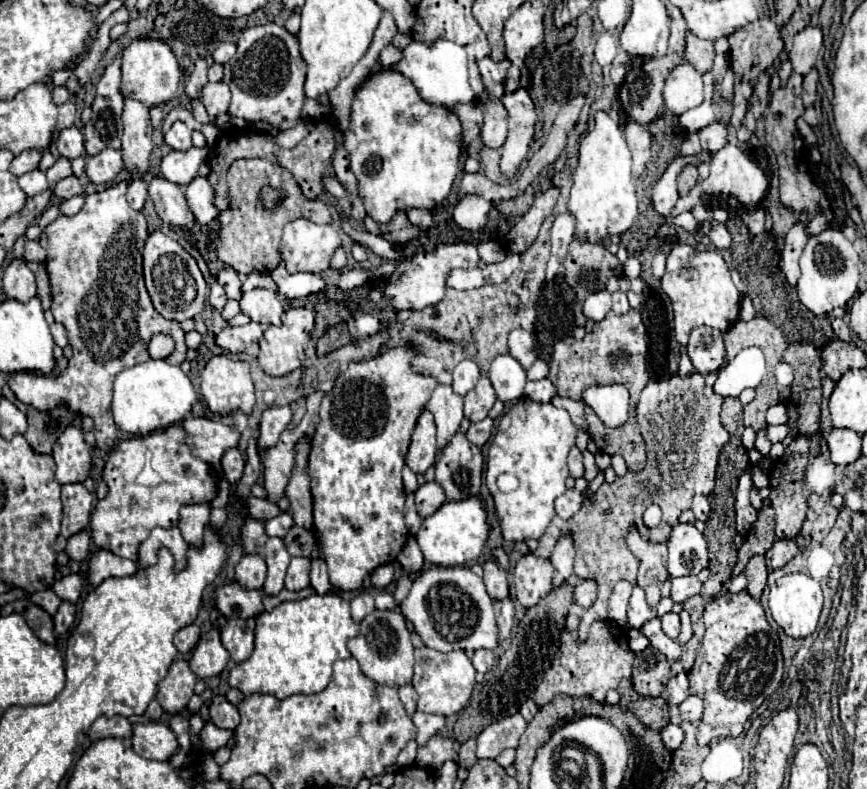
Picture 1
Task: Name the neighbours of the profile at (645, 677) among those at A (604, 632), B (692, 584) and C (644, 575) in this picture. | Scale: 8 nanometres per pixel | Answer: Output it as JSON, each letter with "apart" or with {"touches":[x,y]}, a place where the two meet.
{"A":{"touches":[632,669]},"B":"apart","C":"apart"}

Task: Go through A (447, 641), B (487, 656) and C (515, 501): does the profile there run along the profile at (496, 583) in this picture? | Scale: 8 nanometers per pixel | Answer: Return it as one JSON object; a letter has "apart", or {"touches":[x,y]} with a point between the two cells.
{"A":{"touches":[487,590]},"B":"apart","C":"apart"}

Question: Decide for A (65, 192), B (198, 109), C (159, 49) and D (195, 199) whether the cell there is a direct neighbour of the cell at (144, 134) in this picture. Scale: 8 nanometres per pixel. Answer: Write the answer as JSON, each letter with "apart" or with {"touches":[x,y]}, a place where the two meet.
{"A":"apart","B":"apart","C":{"touches":[138,102]},"D":"apart"}

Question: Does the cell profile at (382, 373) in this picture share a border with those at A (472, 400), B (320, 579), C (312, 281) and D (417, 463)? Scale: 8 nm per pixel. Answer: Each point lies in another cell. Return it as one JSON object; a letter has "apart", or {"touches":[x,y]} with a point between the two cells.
{"A":"apart","B":{"touches":[327,572]},"C":"apart","D":{"touches":[411,435]}}

